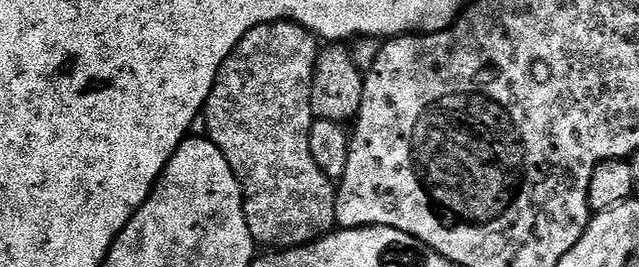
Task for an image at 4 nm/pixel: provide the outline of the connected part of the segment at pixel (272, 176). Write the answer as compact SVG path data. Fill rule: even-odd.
M292 21L260 23L258 27L245 34L243 41L239 41L239 45L235 45L235 49L229 54L227 61L223 61L223 65L215 77L215 85L205 102L203 112L205 135L221 150L223 157L227 157L227 165L231 165L231 169L241 186L241 193L245 196L247 229L251 229L254 244L261 246L262 243L265 249L304 247L314 243L317 239L322 239L323 236L330 234L337 227L337 218L335 217L337 188L334 180L327 178L323 173L323 169L319 169L319 165L315 165L315 157L311 157L311 141L309 140L309 130L315 118L313 106L311 105L311 89L313 88L318 54L319 40L306 27L301 27Z

